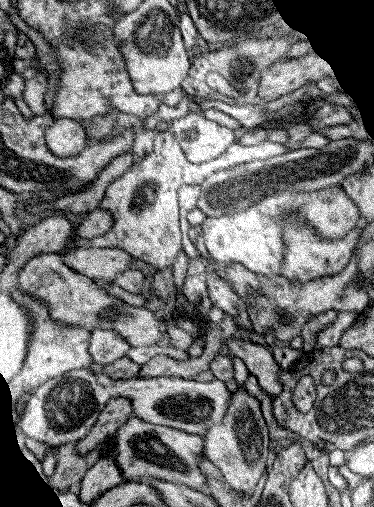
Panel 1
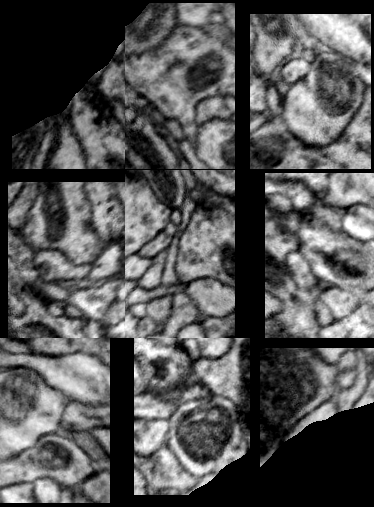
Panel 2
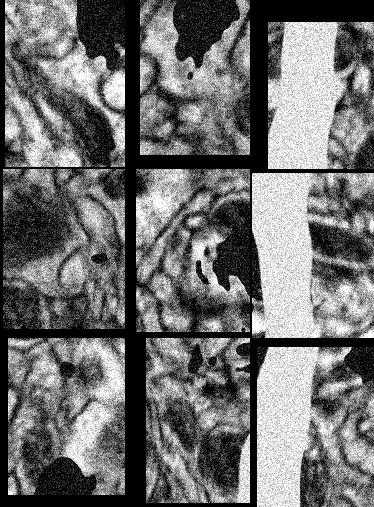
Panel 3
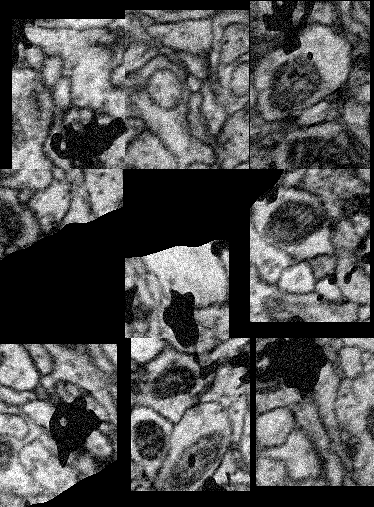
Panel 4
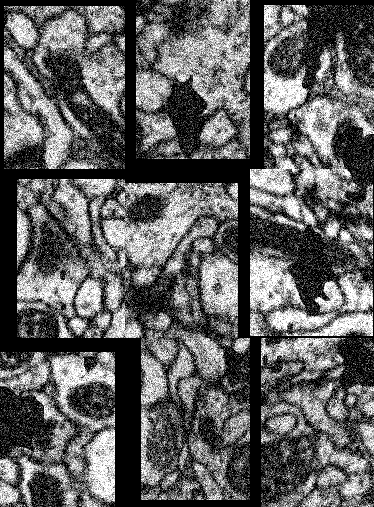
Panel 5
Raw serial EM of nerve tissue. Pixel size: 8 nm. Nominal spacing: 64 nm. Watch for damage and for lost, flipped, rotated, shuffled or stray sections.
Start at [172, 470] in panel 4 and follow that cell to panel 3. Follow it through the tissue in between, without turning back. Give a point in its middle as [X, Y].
[106, 440]

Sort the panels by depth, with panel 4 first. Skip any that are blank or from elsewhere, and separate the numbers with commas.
4, 1, 5, 3, 2

